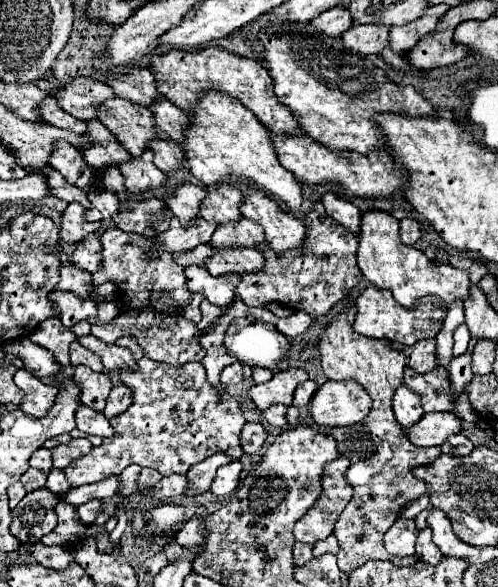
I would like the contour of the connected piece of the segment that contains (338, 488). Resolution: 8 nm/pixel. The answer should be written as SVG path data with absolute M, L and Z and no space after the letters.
M342 455L326 463L326 471L322 473L322 493L318 495L318 501L314 501L314 505L308 509L306 517L296 523L296 541L314 545L316 541L332 535L334 523L352 499L352 487L346 481L348 467L350 459Z

